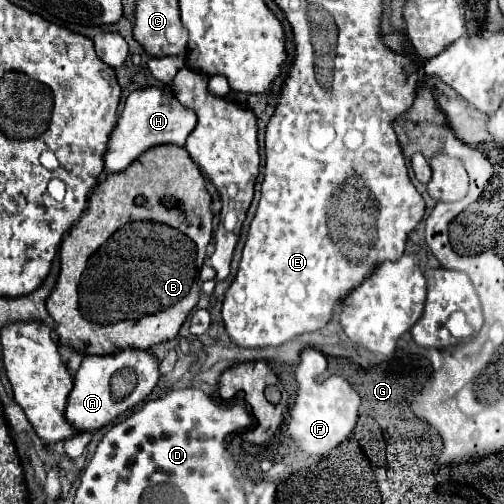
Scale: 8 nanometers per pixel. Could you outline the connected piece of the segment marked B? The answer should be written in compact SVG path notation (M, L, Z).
M177 145L153 147L125 171L107 175L107 179L93 189L83 217L71 227L59 251L59 279L47 299L47 311L55 319L59 343L73 347L81 355L111 355L123 349L147 351L175 339L199 301L197 275L213 235L209 205L211 195L207 193L205 177L189 153Z

